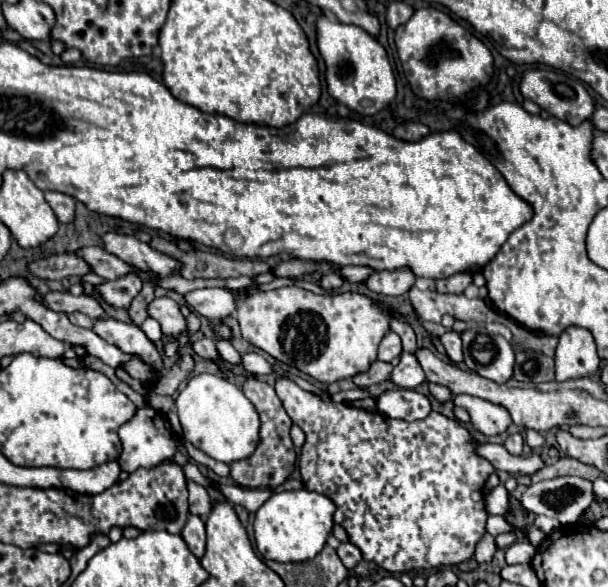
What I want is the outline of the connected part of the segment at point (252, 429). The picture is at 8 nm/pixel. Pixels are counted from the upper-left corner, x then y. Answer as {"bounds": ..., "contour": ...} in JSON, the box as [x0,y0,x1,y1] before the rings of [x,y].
{"bounds":[176,376,260,464],"contour":[[[194,376],[176,398],[176,408],[186,440],[190,440],[196,448],[200,448],[214,460],[226,464],[246,460],[254,454],[260,442],[260,416],[254,404],[244,396],[244,392],[236,384],[220,376]]]}

